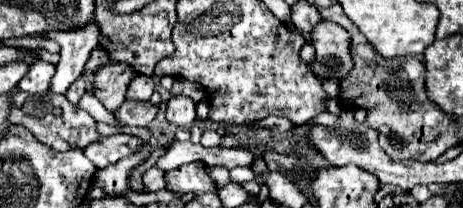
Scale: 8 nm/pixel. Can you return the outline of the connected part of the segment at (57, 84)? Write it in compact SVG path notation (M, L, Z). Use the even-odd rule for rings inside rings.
M92 18L86 26L82 28L74 28L74 30L66 30L66 32L50 32L48 38L56 40L60 44L60 62L56 64L56 74L52 78L52 86L50 90L56 94L64 94L68 90L68 86L82 76L84 64L90 56L90 52L98 46L98 24Z

